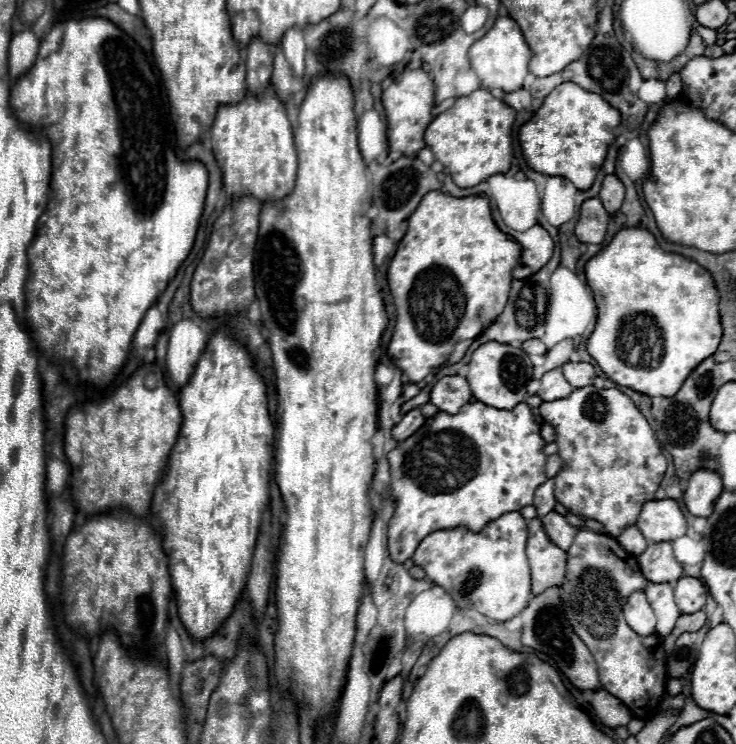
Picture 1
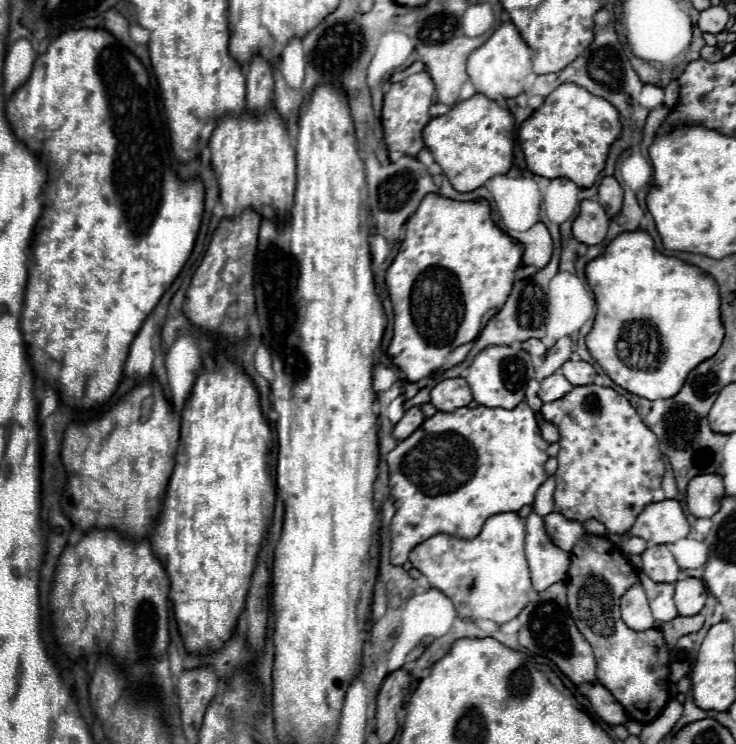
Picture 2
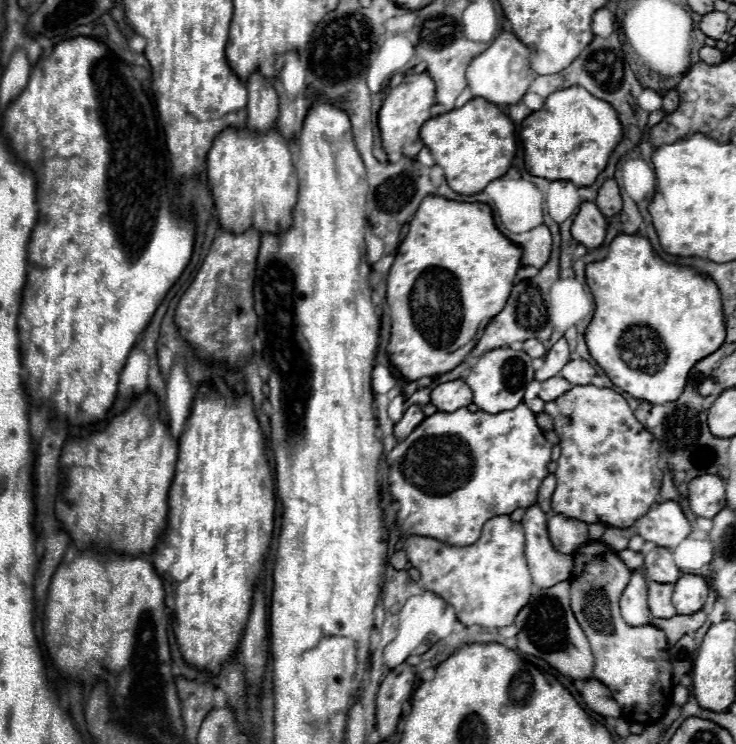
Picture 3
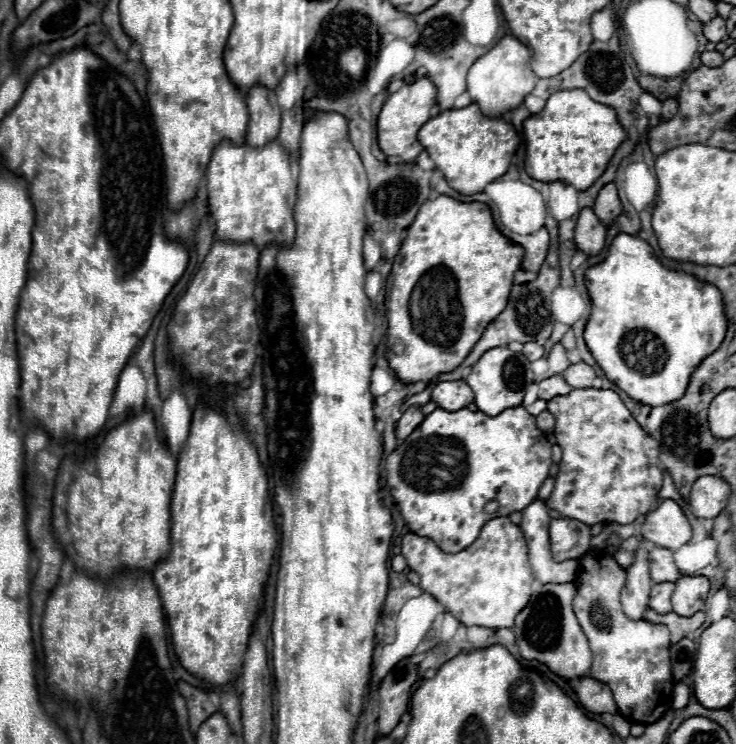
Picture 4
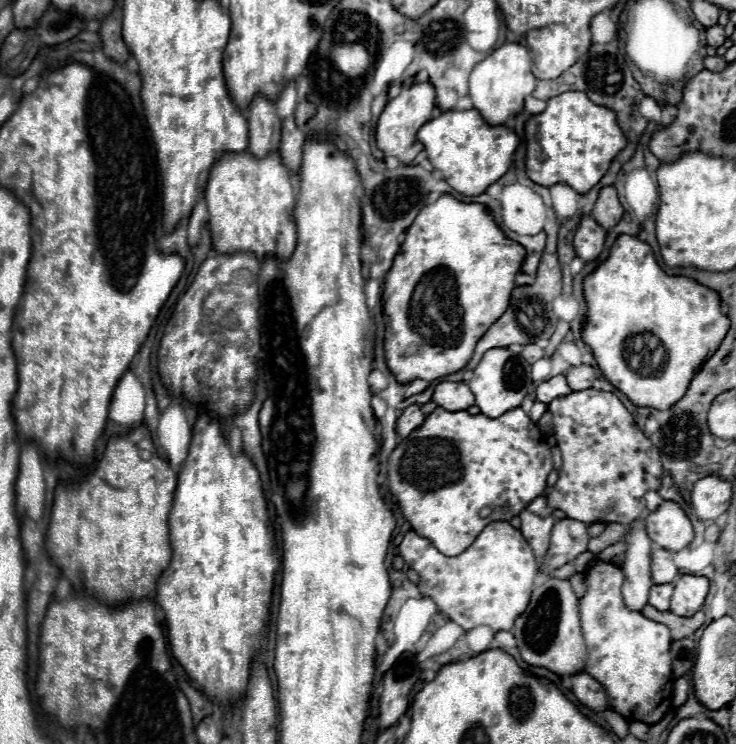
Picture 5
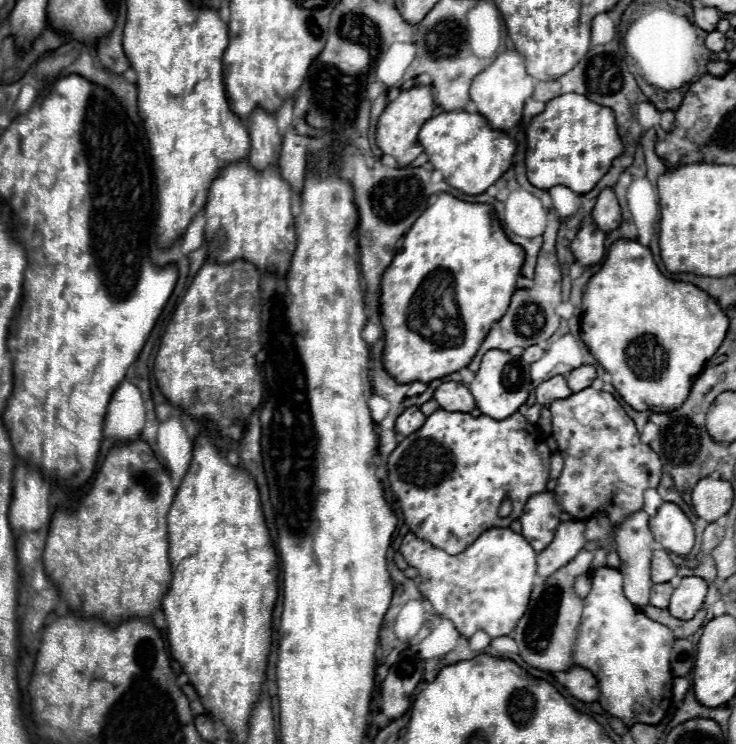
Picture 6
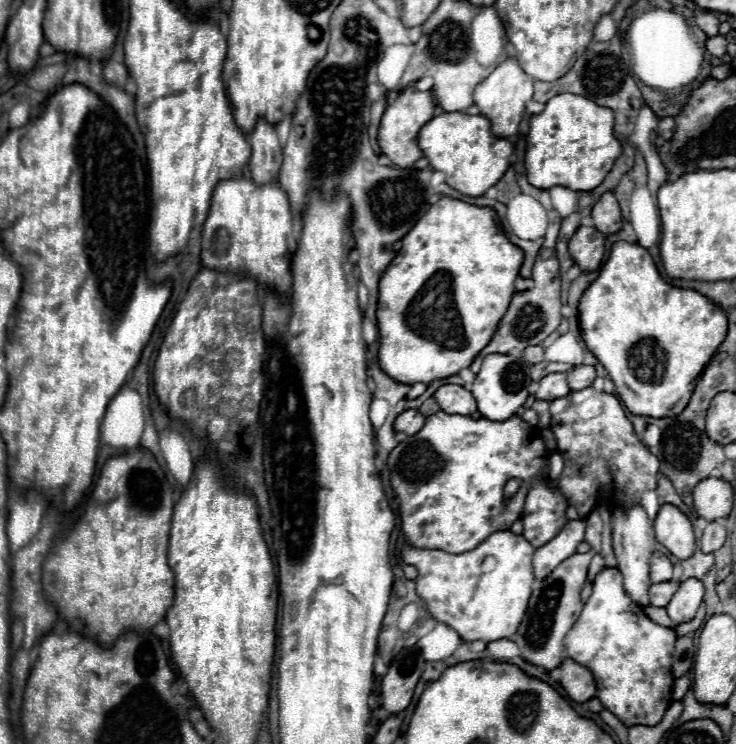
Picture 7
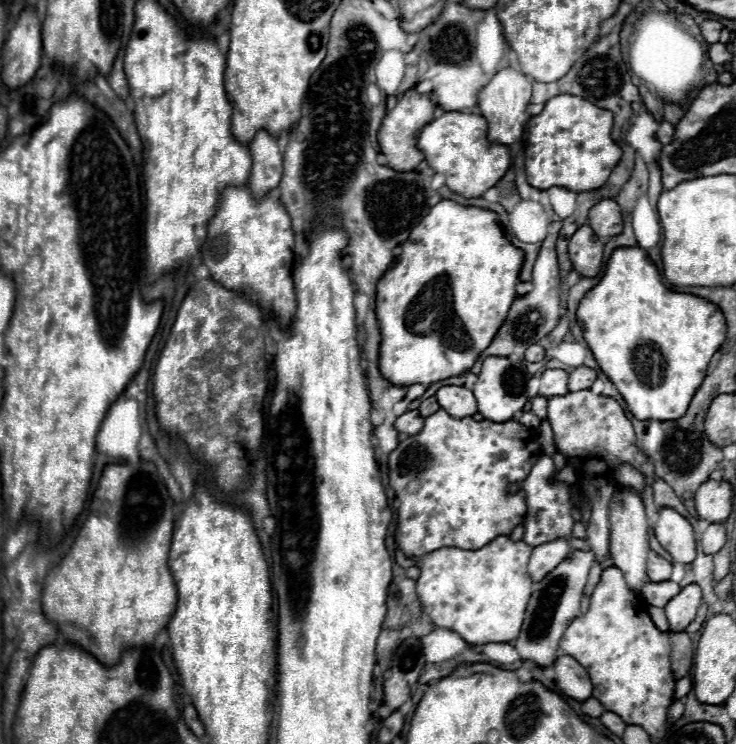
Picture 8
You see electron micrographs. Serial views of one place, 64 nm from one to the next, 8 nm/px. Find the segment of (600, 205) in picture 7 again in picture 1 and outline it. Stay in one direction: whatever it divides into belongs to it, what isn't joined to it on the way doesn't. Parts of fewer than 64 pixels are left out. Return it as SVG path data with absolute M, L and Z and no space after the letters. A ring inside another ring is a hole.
M606 176L604 182L602 182L602 188L600 188L600 200L604 204L604 208L614 214L620 210L622 206L622 200L624 200L624 184L614 176Z

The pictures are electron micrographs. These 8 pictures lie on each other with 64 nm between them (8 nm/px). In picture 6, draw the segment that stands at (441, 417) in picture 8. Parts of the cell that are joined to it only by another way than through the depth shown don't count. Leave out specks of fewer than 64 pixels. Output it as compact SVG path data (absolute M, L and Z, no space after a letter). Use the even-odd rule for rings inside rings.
M436 410L424 422L424 426L406 436L388 458L388 478L392 492L400 500L404 522L408 530L436 548L448 554L460 554L464 548L490 528L508 528L512 520L520 518L524 504L536 492L542 492L550 474L550 450L546 444L538 444L538 434L522 414L512 414L506 420L492 420L488 416L470 416L462 412ZM510 502L510 514L502 516L502 504Z

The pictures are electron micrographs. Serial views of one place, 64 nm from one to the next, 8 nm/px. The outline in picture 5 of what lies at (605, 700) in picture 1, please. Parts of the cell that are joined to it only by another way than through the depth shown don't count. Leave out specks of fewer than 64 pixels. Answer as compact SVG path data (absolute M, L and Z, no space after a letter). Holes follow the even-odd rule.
M578 672L571 676L561 676L563 685L574 692L574 696L592 710L606 710L608 700L604 688L586 672Z

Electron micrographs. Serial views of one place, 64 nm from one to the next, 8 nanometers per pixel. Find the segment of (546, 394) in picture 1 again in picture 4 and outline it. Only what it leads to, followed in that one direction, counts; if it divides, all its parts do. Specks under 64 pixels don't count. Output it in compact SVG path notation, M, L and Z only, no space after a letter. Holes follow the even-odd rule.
M560 374L542 380L538 386L540 386L540 390L538 390L540 400L552 400L554 396L562 396L562 394L572 392L572 388L566 384L566 380Z

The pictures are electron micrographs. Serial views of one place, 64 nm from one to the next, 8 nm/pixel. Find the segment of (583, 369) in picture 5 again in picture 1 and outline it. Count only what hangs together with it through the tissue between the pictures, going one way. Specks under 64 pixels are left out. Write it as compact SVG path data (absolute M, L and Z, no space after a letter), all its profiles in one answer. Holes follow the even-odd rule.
M566 362L562 366L562 372L574 388L590 386L590 384L594 384L594 378L596 378L594 366L588 364L588 362Z

